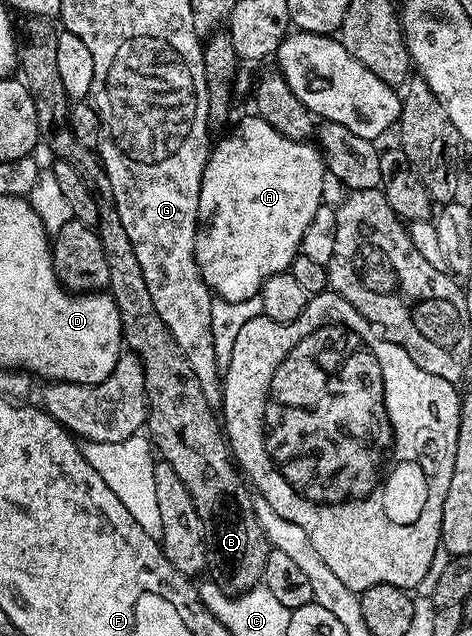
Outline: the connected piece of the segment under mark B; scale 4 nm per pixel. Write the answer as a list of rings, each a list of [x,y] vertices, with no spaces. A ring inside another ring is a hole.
[[[29,18],[19,28],[19,76],[25,89],[35,102],[35,122],[37,135],[43,138],[56,159],[75,166],[79,178],[87,186],[87,191],[95,198],[95,210],[99,210],[96,230],[99,242],[103,242],[103,254],[107,254],[107,274],[109,275],[108,295],[113,297],[121,315],[121,335],[128,351],[141,360],[145,371],[145,393],[149,403],[147,436],[152,441],[156,455],[164,463],[173,467],[175,474],[187,486],[191,500],[195,502],[195,514],[205,527],[205,559],[214,584],[228,596],[239,596],[261,584],[263,566],[271,551],[267,534],[259,526],[253,509],[254,493],[243,479],[231,459],[231,451],[222,425],[213,417],[214,405],[207,402],[191,362],[179,350],[169,327],[159,318],[155,310],[155,298],[143,282],[143,270],[135,258],[131,238],[119,218],[119,206],[115,202],[115,190],[111,190],[111,178],[101,165],[101,157],[90,145],[79,142],[69,129],[69,105],[67,90],[59,78],[59,65],[55,54],[58,29],[52,28],[45,18]]]

